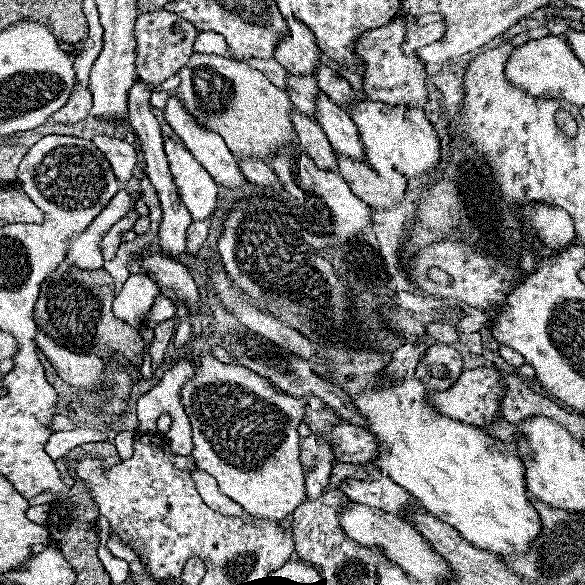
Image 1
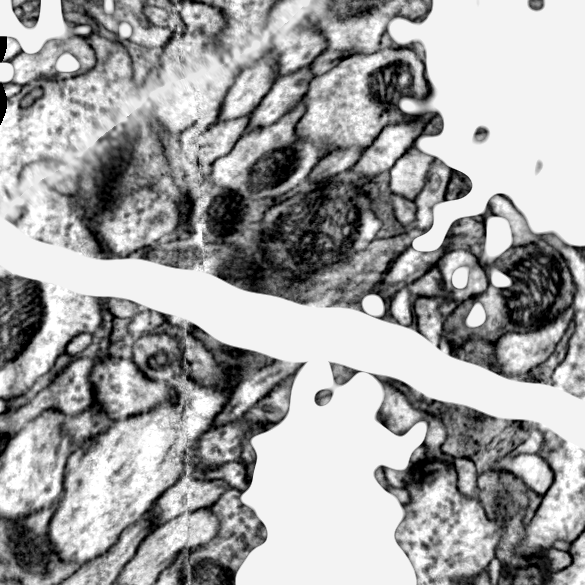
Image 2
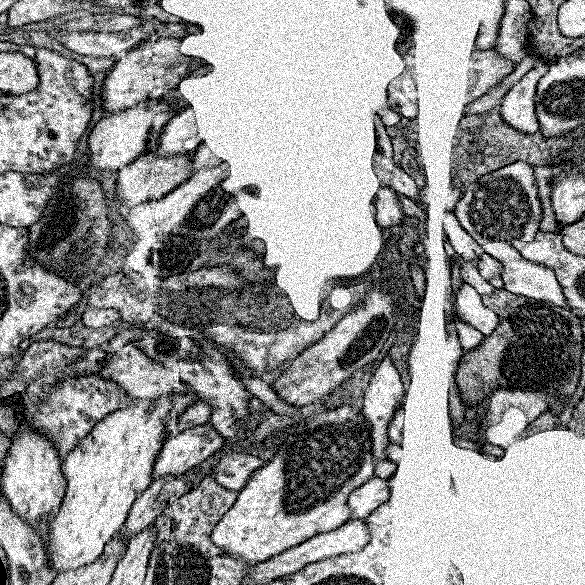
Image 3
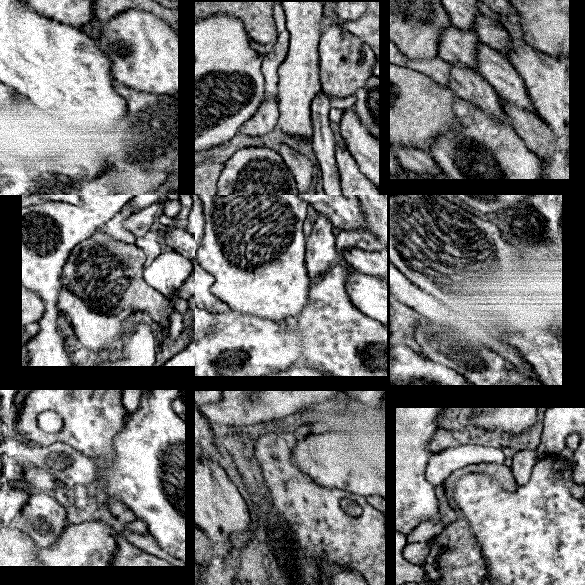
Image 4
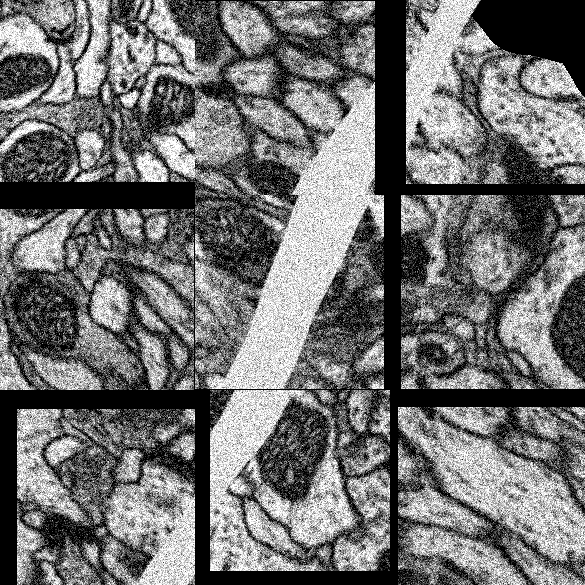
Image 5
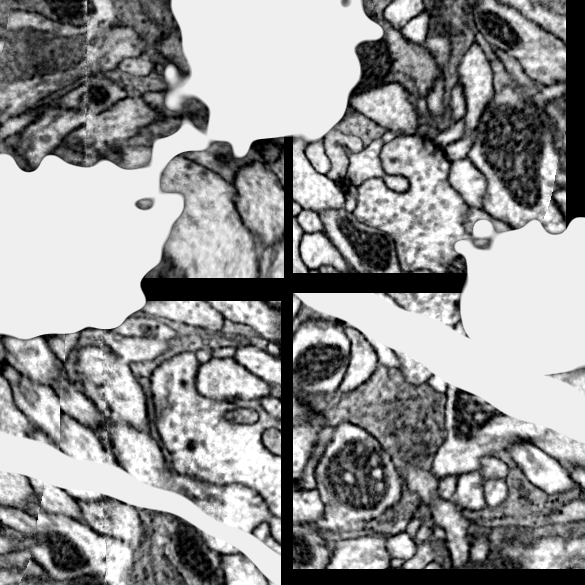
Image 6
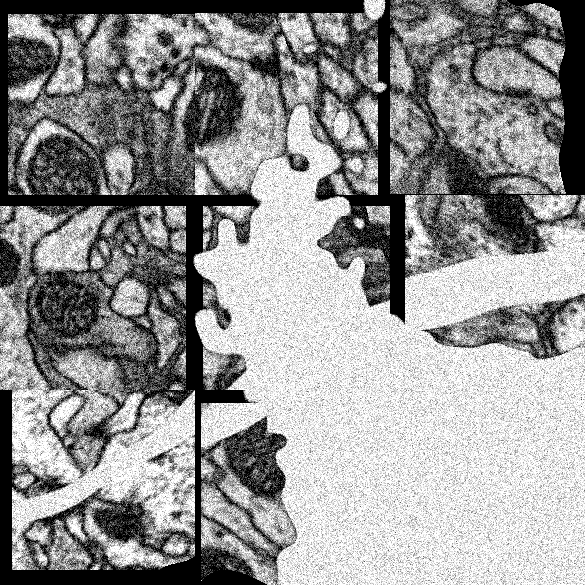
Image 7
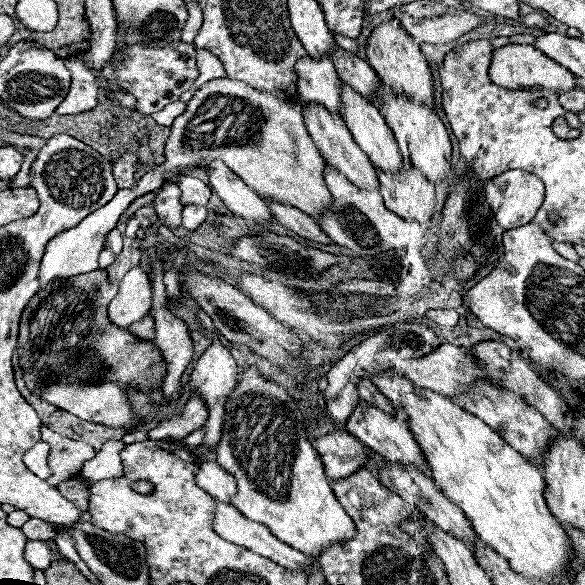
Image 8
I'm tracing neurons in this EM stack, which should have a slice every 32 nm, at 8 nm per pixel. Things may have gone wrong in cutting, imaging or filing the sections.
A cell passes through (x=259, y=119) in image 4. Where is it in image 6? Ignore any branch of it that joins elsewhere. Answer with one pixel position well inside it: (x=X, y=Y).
(x=362, y=363)

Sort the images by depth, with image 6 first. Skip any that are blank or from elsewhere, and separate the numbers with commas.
6, 3, 8, 7, 5, 2, 1, 4

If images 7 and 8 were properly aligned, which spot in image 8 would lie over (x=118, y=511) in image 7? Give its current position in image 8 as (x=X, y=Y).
(x=118, y=544)

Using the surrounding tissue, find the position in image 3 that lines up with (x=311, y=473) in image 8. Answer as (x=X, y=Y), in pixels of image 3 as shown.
(x=261, y=484)

